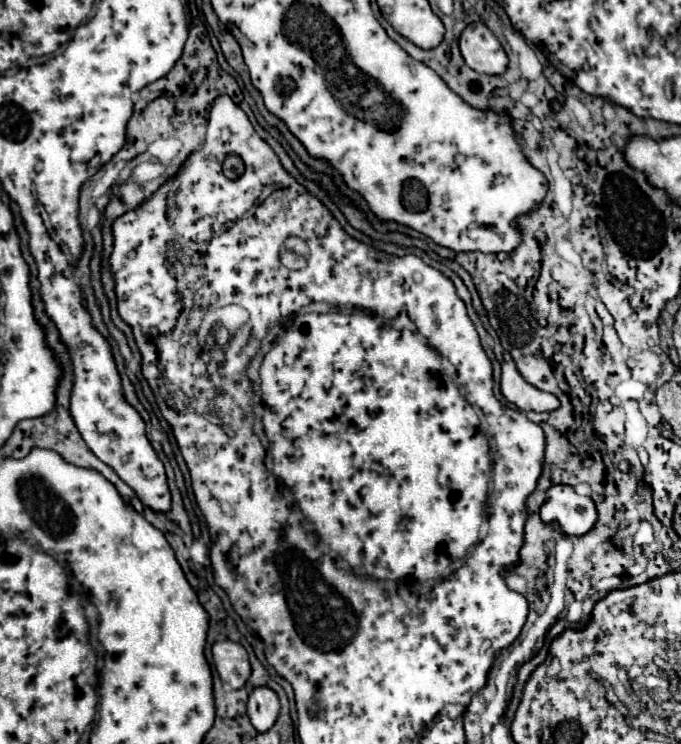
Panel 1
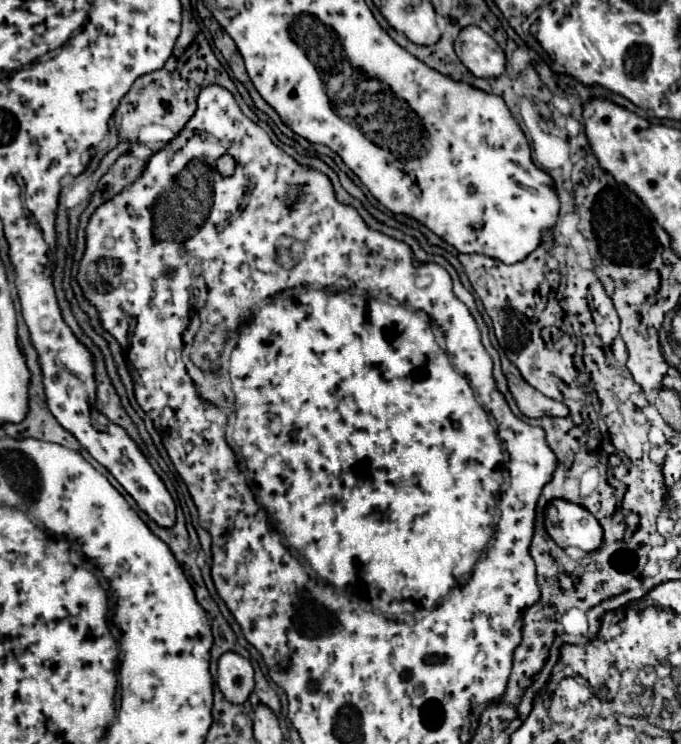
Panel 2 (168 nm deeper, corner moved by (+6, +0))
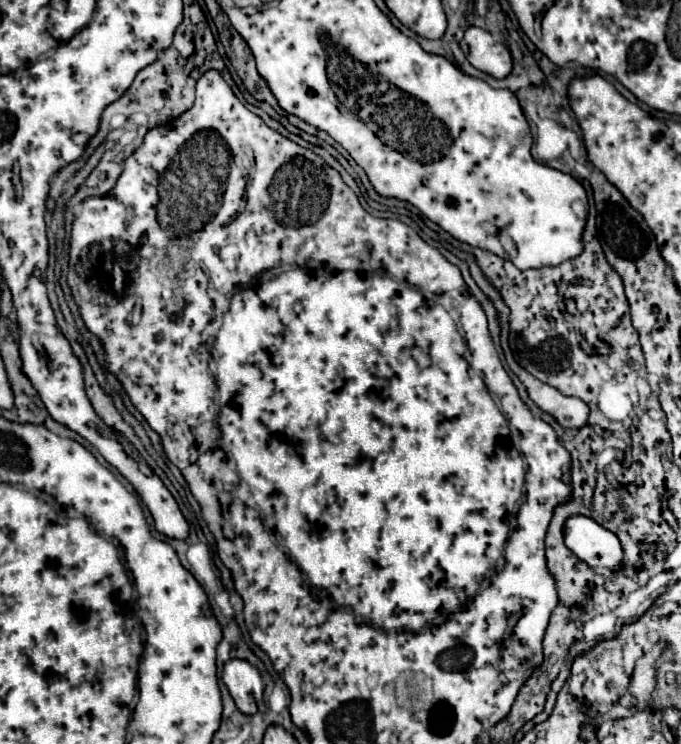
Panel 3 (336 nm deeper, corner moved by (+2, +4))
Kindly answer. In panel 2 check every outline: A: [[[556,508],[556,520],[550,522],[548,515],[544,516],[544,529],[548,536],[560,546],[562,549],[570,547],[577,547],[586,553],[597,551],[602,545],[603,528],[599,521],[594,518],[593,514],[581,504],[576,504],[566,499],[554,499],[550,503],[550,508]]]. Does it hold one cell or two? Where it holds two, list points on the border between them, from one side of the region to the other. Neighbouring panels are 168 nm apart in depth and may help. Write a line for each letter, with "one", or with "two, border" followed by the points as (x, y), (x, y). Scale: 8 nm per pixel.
A: one

